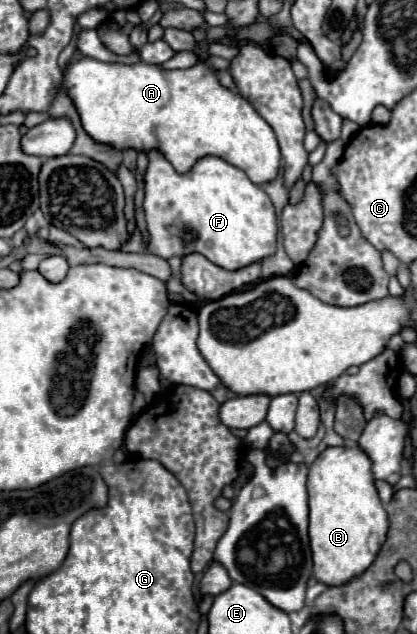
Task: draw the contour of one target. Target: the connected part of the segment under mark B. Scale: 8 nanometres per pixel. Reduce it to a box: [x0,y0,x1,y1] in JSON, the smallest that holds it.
[307,446,389,586]

